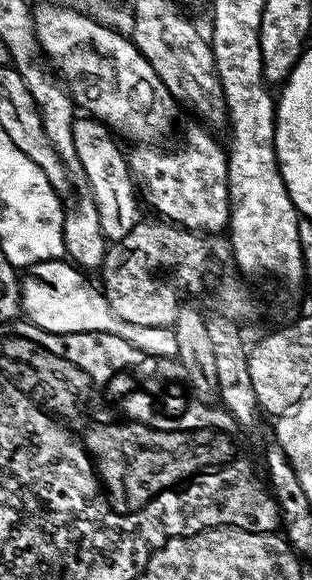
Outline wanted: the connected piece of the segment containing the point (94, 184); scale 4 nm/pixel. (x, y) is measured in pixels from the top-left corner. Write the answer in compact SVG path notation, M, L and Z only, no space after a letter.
M91 117L77 118L74 125L74 149L78 152L79 174L84 175L88 182L87 194L91 195L98 209L98 221L109 244L122 241L122 237L126 237L130 229L134 229L134 225L142 219L136 205L138 187L132 171L128 168L128 156L116 142L117 136L100 120Z

